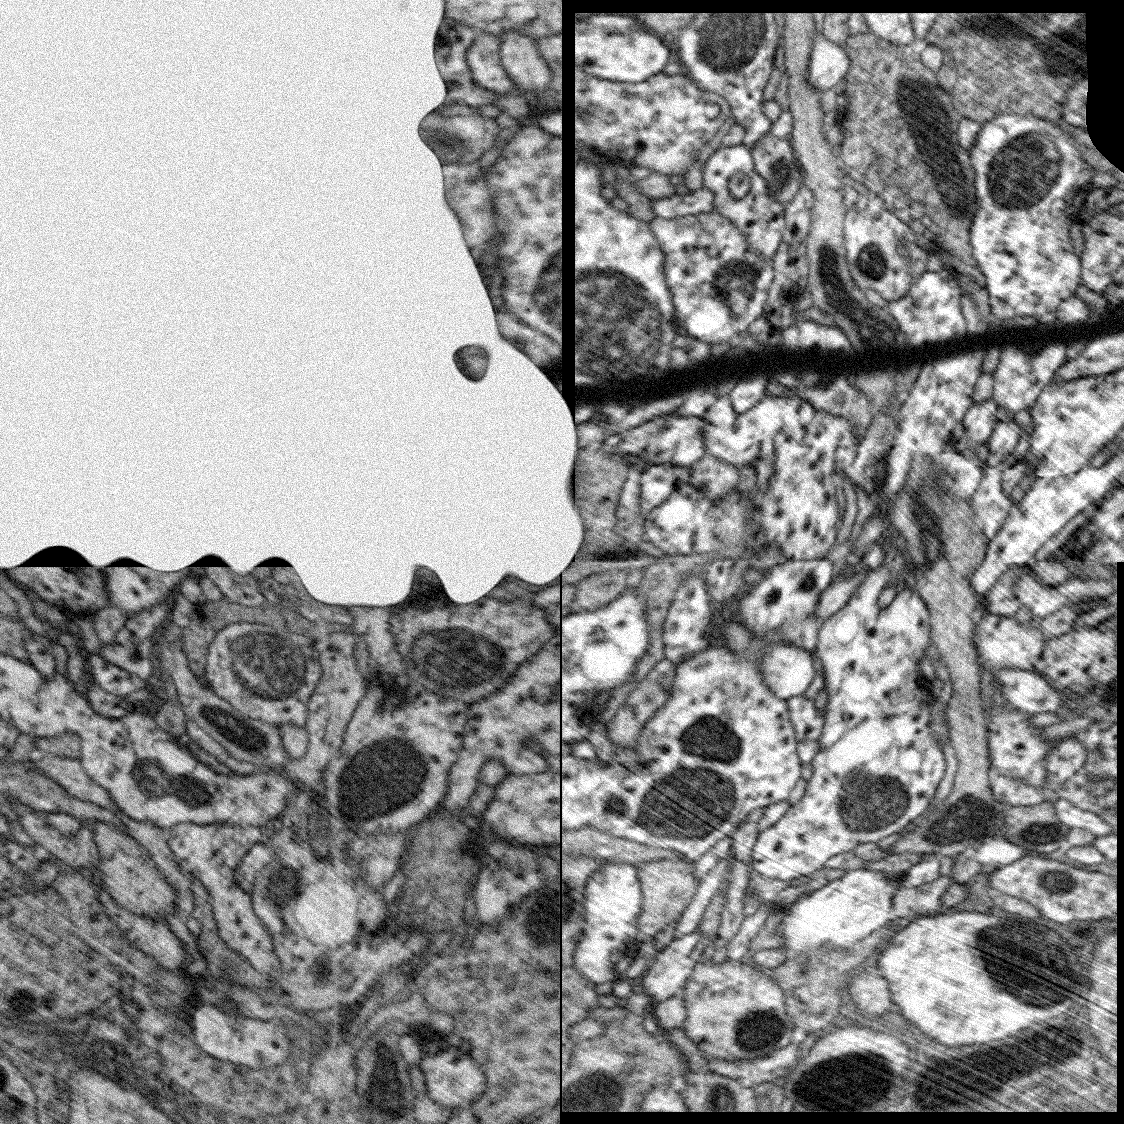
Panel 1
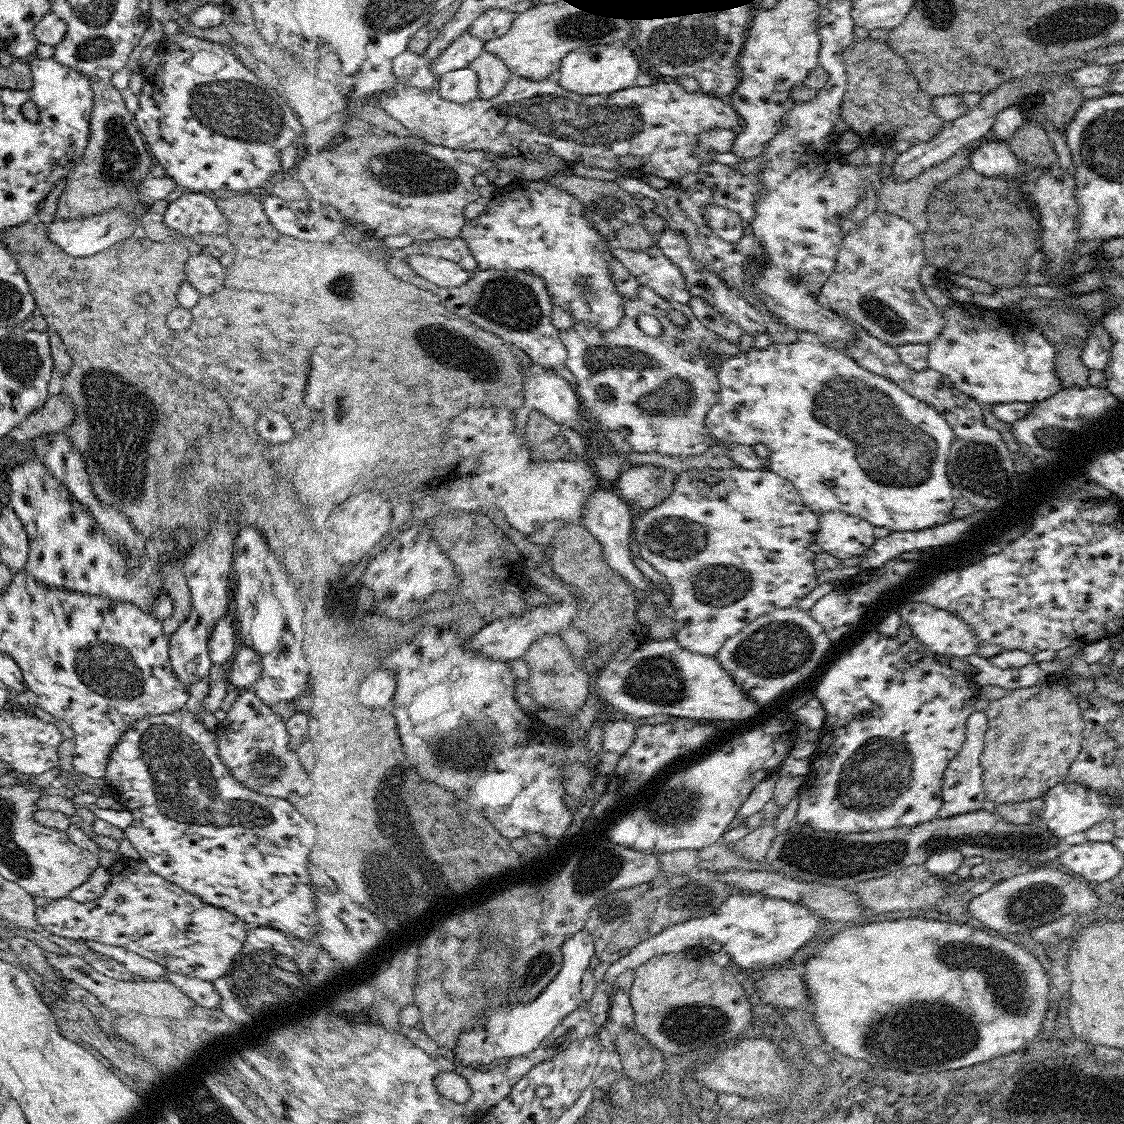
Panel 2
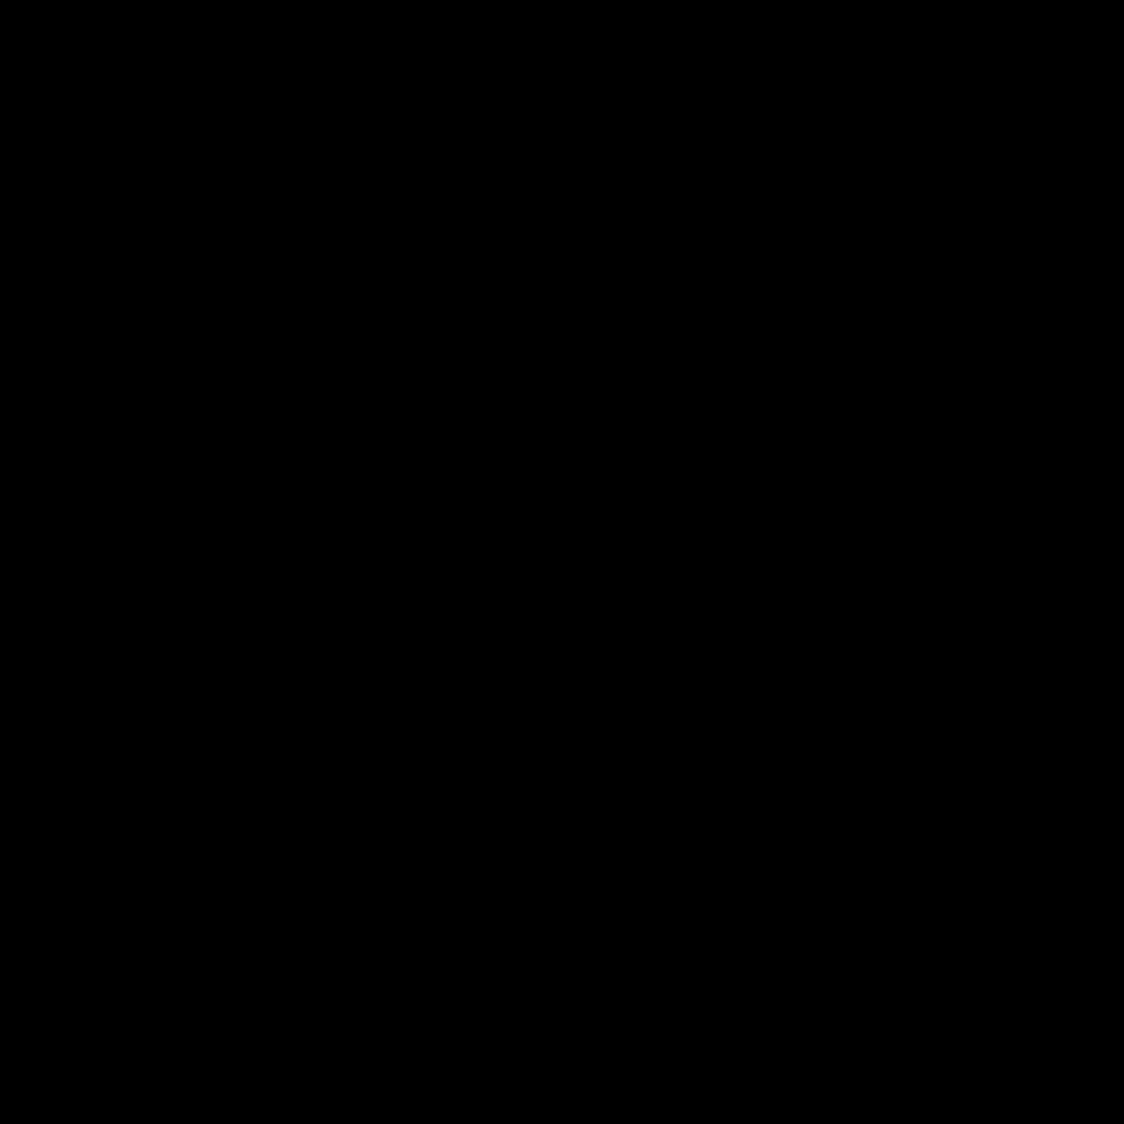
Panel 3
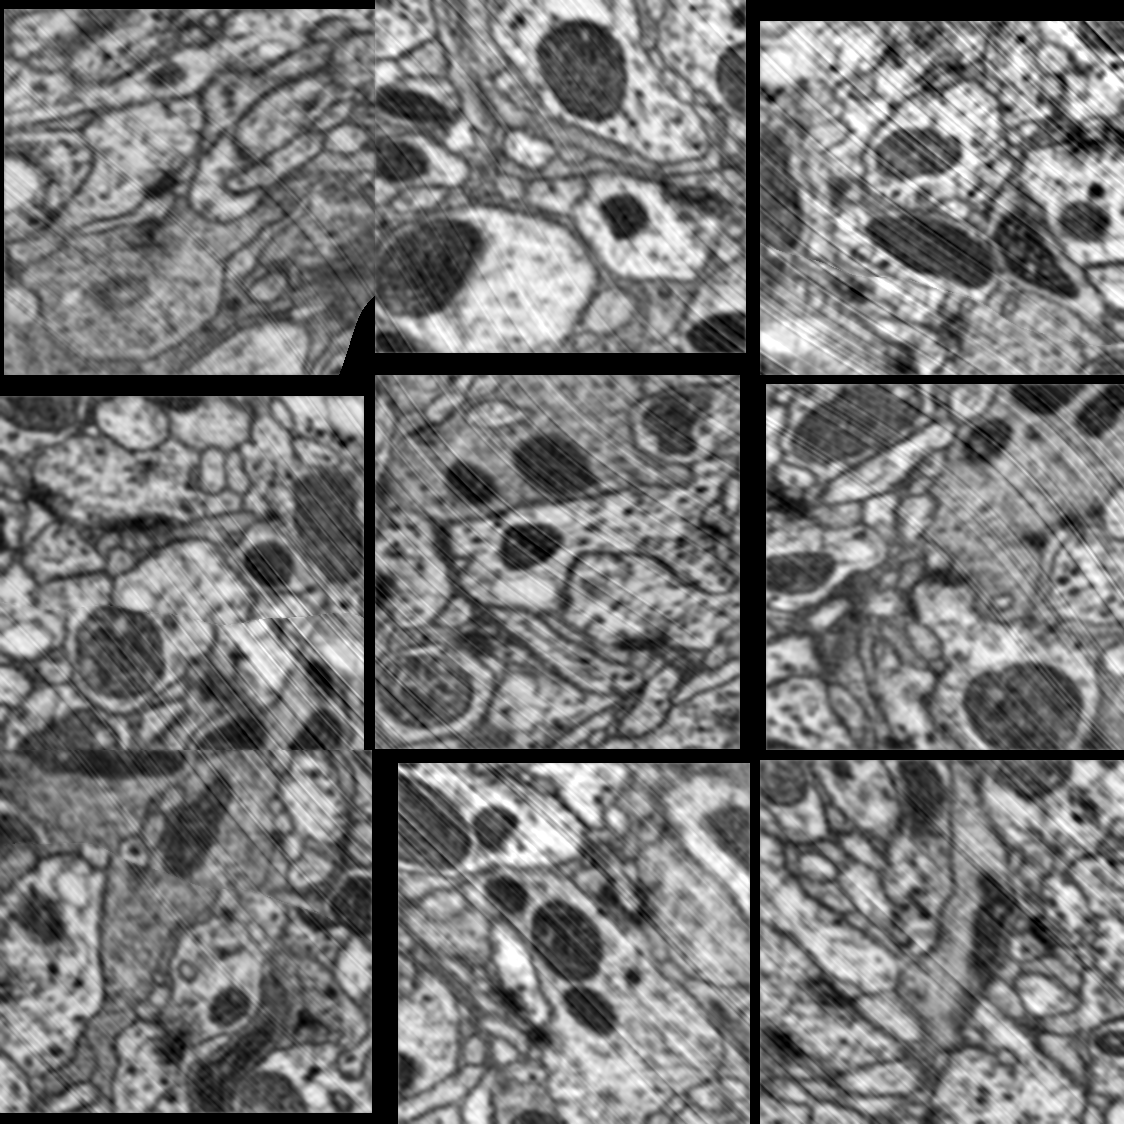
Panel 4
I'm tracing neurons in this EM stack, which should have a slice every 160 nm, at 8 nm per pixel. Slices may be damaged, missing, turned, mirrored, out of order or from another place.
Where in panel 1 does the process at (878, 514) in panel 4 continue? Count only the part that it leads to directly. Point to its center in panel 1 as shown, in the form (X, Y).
(685, 442)

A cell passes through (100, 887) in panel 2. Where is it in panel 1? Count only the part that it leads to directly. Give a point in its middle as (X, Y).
(157, 939)

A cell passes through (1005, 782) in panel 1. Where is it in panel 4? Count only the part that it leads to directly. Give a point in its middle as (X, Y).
(427, 60)

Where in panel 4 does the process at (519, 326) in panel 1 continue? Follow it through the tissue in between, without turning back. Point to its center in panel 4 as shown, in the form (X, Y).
(152, 724)

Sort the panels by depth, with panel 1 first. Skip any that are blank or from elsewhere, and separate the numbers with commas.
1, 4, 2

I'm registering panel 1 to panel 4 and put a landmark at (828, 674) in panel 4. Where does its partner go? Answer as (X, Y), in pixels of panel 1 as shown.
(661, 646)

